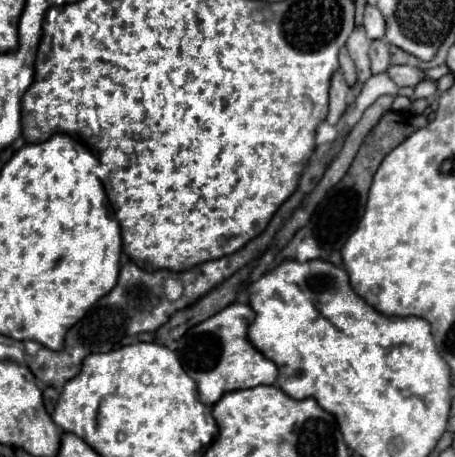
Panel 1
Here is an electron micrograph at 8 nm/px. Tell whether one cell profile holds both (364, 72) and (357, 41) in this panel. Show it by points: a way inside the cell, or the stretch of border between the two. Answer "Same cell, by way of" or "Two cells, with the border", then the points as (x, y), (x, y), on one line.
Same cell, by way of (362, 57)

